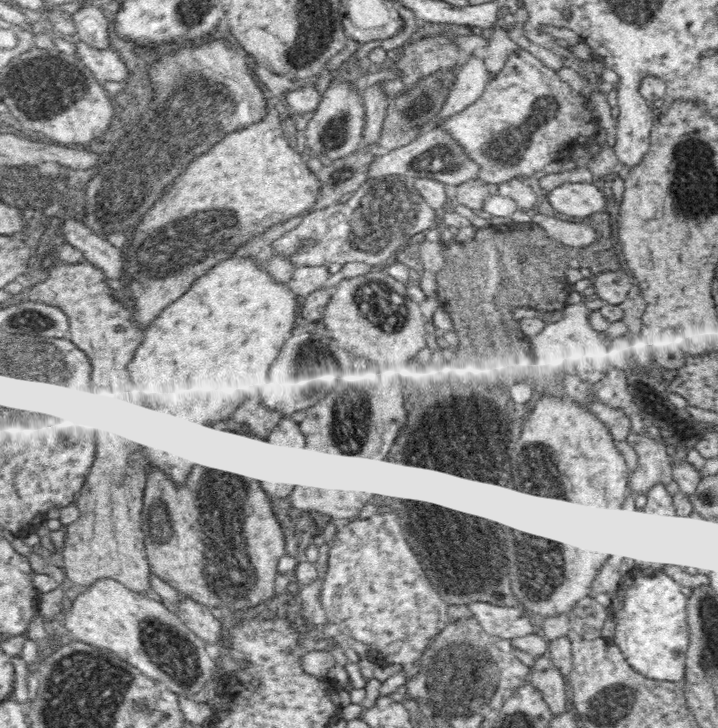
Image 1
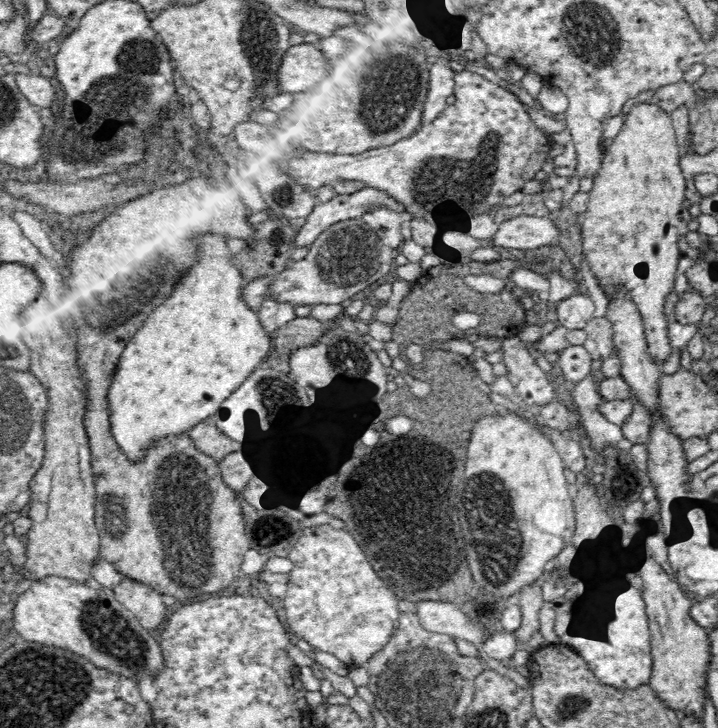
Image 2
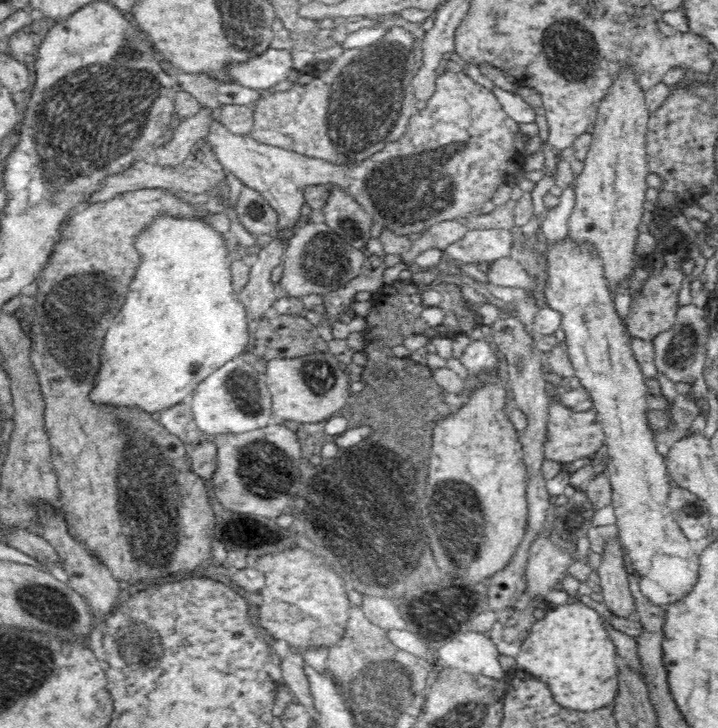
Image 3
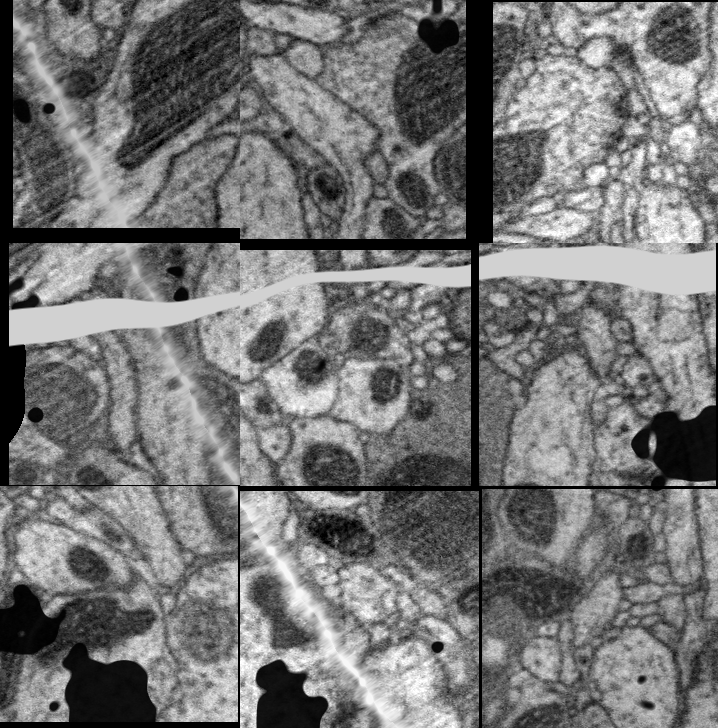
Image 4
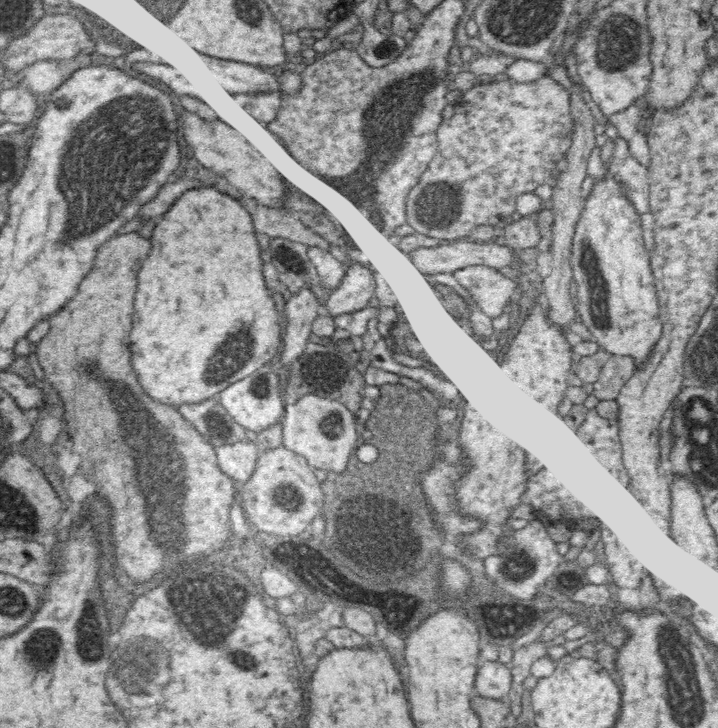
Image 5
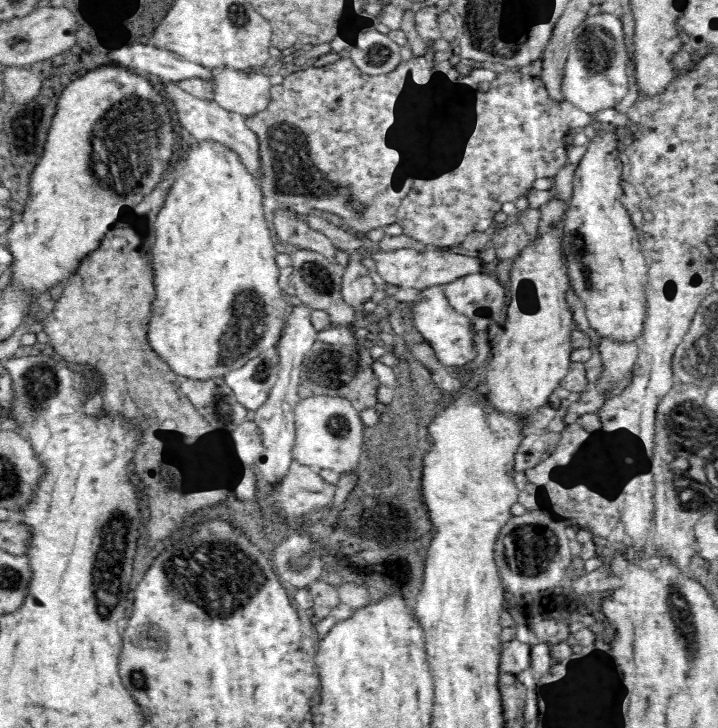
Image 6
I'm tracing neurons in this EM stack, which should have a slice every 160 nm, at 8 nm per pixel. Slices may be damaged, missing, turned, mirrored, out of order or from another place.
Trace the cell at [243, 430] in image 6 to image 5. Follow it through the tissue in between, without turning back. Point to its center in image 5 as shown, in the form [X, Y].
[240, 460]

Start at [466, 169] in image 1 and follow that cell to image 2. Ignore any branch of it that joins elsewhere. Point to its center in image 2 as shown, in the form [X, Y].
[342, 209]

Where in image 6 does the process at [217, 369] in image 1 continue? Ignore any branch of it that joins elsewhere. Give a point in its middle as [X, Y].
[218, 302]

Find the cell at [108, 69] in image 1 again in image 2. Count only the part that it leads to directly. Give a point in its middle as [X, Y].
[41, 93]

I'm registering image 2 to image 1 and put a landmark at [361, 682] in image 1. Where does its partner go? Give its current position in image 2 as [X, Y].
[322, 687]

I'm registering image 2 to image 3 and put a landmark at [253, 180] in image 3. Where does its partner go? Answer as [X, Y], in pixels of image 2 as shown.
[276, 175]

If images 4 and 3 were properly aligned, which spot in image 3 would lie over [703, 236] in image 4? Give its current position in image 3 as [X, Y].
[608, 257]

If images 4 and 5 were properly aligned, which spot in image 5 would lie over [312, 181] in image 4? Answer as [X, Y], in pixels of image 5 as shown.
[265, 243]

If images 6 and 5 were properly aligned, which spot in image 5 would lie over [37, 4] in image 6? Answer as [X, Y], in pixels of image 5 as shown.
[24, 17]

